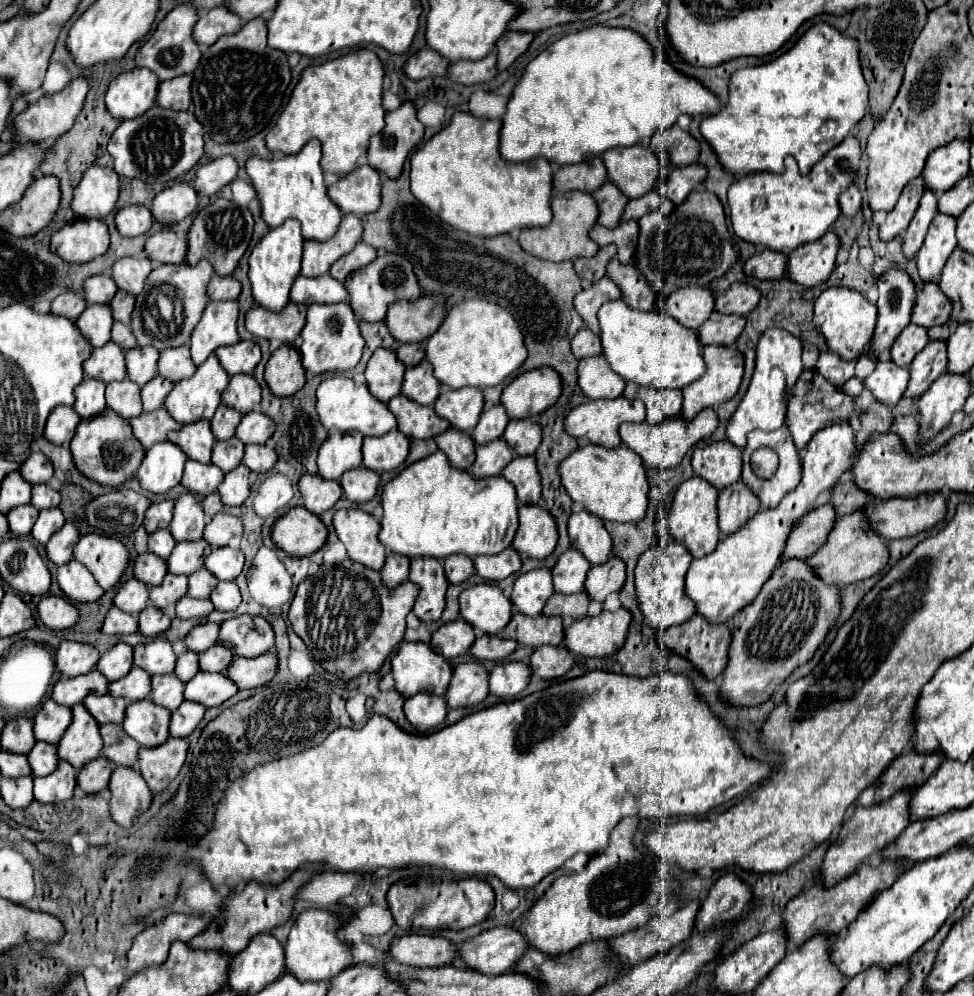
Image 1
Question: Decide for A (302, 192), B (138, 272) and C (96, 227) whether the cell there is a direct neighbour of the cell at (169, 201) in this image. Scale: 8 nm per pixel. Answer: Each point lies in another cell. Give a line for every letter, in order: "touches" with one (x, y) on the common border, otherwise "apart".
A: apart
B: apart
C: apart

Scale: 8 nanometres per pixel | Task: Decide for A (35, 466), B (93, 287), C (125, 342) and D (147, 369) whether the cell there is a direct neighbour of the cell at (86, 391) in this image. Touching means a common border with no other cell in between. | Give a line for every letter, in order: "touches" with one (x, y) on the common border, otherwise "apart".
A: apart
B: apart
C: apart
D: apart

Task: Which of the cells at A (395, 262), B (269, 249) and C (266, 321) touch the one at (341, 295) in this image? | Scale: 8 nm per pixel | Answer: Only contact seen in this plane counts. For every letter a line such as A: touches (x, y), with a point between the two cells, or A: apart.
A: touches (347, 290)
B: touches (291, 287)
C: touches (299, 303)

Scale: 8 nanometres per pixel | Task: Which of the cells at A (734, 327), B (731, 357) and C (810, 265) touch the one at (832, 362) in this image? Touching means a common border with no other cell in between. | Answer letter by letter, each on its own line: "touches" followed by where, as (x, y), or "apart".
A: apart
B: apart
C: apart

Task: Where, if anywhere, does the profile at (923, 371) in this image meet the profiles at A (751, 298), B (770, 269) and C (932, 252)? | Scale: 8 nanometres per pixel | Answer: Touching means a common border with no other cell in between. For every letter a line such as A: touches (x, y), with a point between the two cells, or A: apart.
A: apart
B: apart
C: apart

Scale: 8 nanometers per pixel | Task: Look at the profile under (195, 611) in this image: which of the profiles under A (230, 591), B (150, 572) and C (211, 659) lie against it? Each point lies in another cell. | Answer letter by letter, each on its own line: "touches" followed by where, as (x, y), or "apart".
A: touches (212, 602)
B: apart
C: apart

